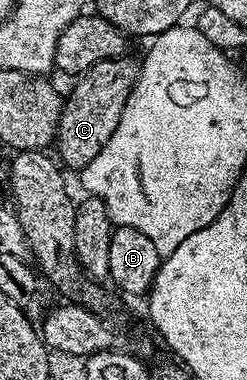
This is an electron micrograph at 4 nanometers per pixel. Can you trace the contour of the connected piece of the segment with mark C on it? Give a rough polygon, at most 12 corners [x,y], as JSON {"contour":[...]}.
{"contour":[[141,62],[92,65],[61,108],[54,149],[81,171],[114,135]]}

